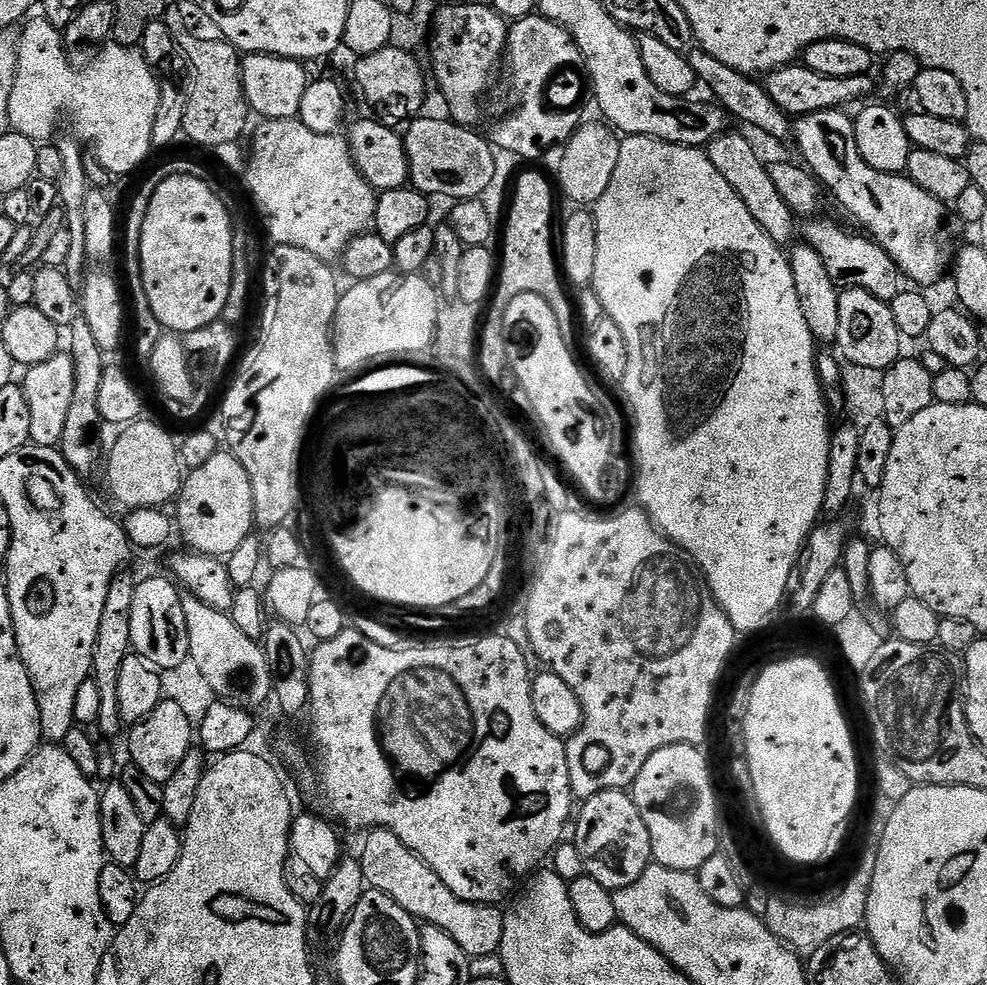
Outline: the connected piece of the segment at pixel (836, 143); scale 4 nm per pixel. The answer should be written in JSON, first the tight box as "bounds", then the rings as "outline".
{"bounds":[794,108,962,290],"outline":[[[835,108],[799,117],[794,124],[794,139],[800,147],[799,159],[892,259],[901,277],[908,279],[909,276],[916,283],[913,285],[928,290],[931,284],[949,275],[958,248],[956,239],[962,231],[961,225],[949,205],[926,194],[926,190],[908,179],[907,175],[871,168],[862,154],[858,154],[852,129],[854,120],[848,114]]]}

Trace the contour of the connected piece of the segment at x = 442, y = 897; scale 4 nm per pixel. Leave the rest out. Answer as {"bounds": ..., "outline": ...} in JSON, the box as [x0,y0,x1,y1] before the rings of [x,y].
{"bounds":[358,828,504,957],"outline":[[[373,828],[367,833],[364,845],[358,851],[364,883],[371,891],[390,897],[402,910],[406,910],[421,925],[433,924],[438,930],[446,930],[468,957],[494,955],[500,951],[504,912],[491,904],[466,902],[430,870],[421,856],[416,856],[393,832],[385,828]]]}

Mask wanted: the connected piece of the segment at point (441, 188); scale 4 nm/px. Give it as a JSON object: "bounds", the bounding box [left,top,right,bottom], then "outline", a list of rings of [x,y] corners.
{"bounds":[403,118,497,201],"outline":[[[416,118],[403,133],[405,152],[409,160],[411,187],[429,197],[449,196],[449,201],[475,200],[483,197],[484,191],[496,176],[497,153],[491,143],[476,130],[463,124],[453,124],[451,119],[422,120]]]}

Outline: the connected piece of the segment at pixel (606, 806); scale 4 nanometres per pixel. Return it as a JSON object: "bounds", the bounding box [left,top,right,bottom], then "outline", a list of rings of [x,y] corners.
{"bounds":[574,791,653,890],"outline":[[[627,791],[603,792],[583,801],[574,820],[574,843],[584,859],[584,871],[594,882],[602,882],[609,890],[625,888],[630,882],[638,882],[649,864],[653,863],[650,834],[642,814],[634,806]]]}

